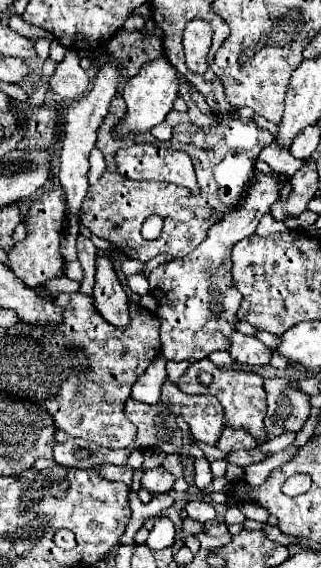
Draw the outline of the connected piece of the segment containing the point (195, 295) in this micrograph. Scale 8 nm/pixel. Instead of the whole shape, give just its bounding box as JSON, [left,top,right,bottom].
[149,172,289,362]

